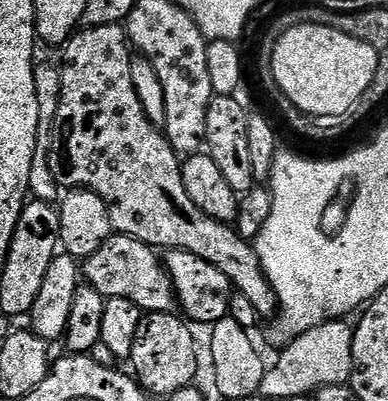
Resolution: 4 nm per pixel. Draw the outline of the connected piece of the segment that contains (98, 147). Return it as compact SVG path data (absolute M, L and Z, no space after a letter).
M119 23L102 25L101 27L84 27L77 30L76 34L67 43L63 44L63 51L64 68L60 71L60 104L56 107L56 132L52 135L52 152L48 155L48 171L52 174L53 181L58 186L64 187L63 189L84 188L98 193L102 197L102 201L108 206L110 221L112 222L112 229L115 234L129 235L153 249L164 247L163 249L168 251L184 250L204 258L210 265L220 269L226 277L232 280L233 288L235 288L239 295L246 297L246 301L250 301L250 305L254 305L256 314L261 320L268 319L271 315L273 318L278 311L276 294L266 277L266 273L262 269L255 246L251 242L244 240L239 235L235 226L219 223L214 217L202 213L202 209L198 209L198 205L194 205L194 201L190 201L190 193L186 193L186 185L182 181L181 156L176 154L176 151L170 145L170 141L165 137L163 130L154 126L146 117L146 113L142 109L142 101L138 101L138 93L134 93L134 81L130 81L130 65L132 64L134 51L129 44L127 30Z

